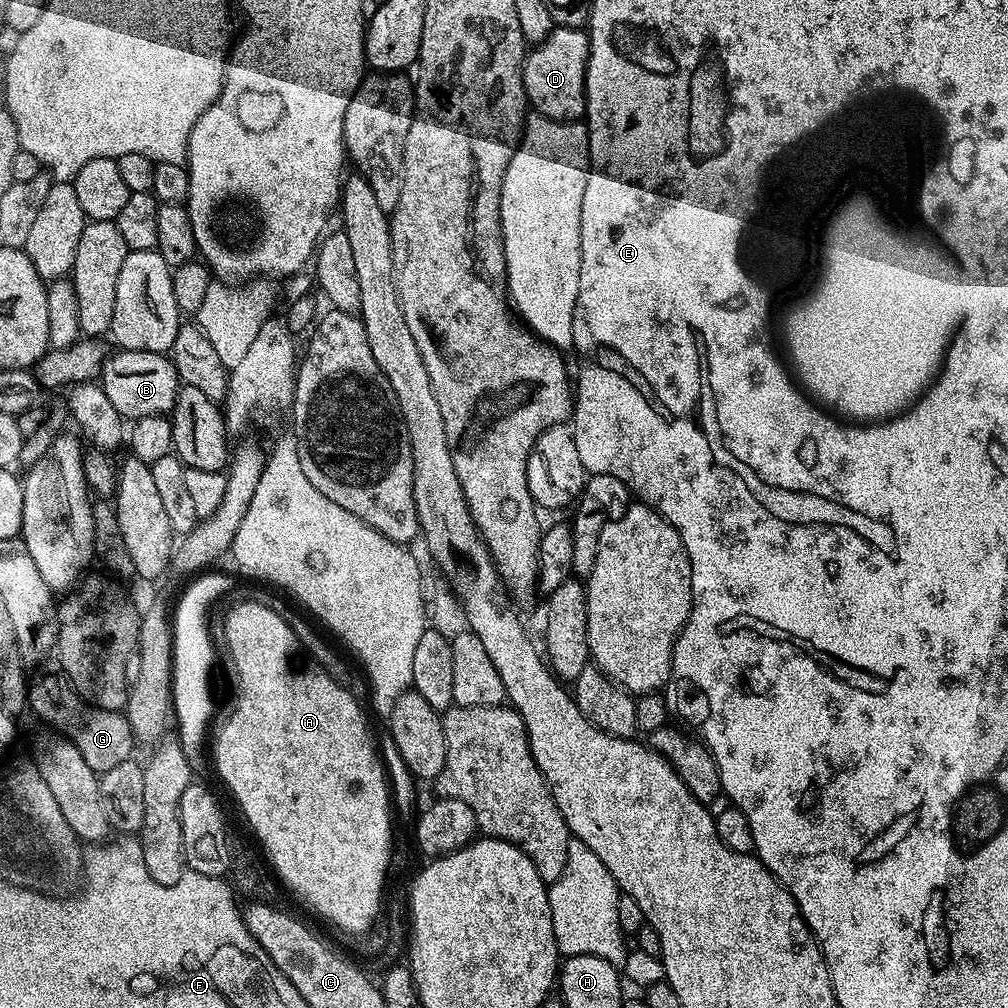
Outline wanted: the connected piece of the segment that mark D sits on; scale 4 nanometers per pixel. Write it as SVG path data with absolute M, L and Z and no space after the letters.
M556 26L524 57L524 95L539 115L576 122L584 116L584 75L588 65L588 34L576 26Z

